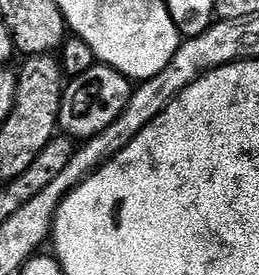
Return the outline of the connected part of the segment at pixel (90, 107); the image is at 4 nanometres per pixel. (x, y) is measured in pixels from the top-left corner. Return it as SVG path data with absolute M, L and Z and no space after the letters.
M97 62L85 74L70 79L61 93L61 109L57 119L60 131L77 142L89 140L95 134L107 130L127 106L134 85L129 77Z

